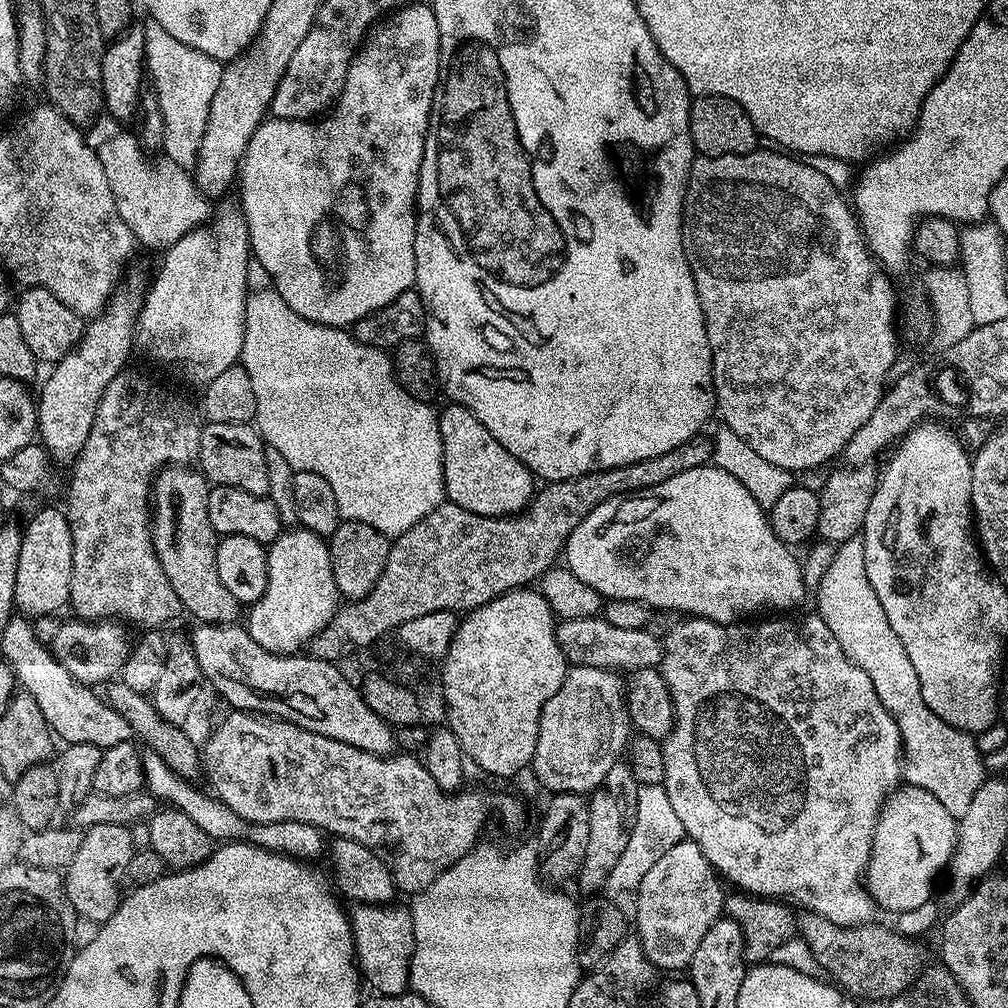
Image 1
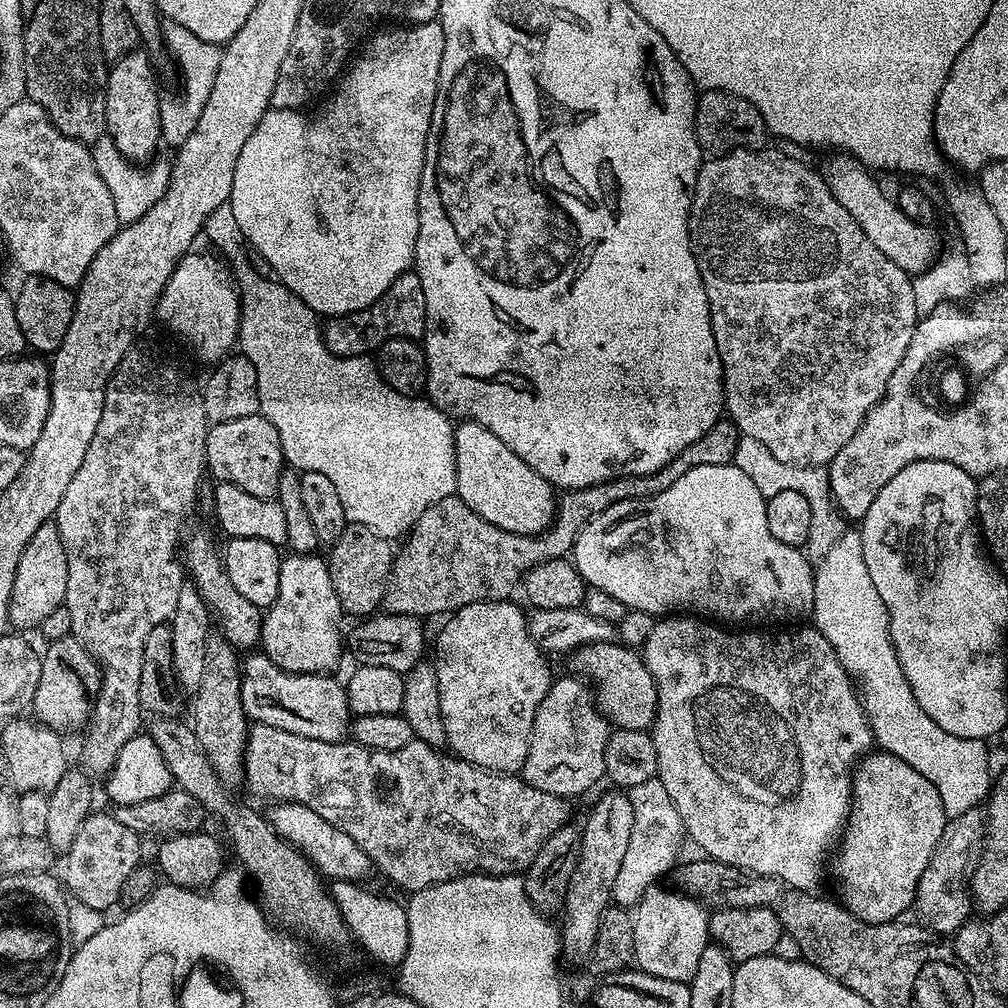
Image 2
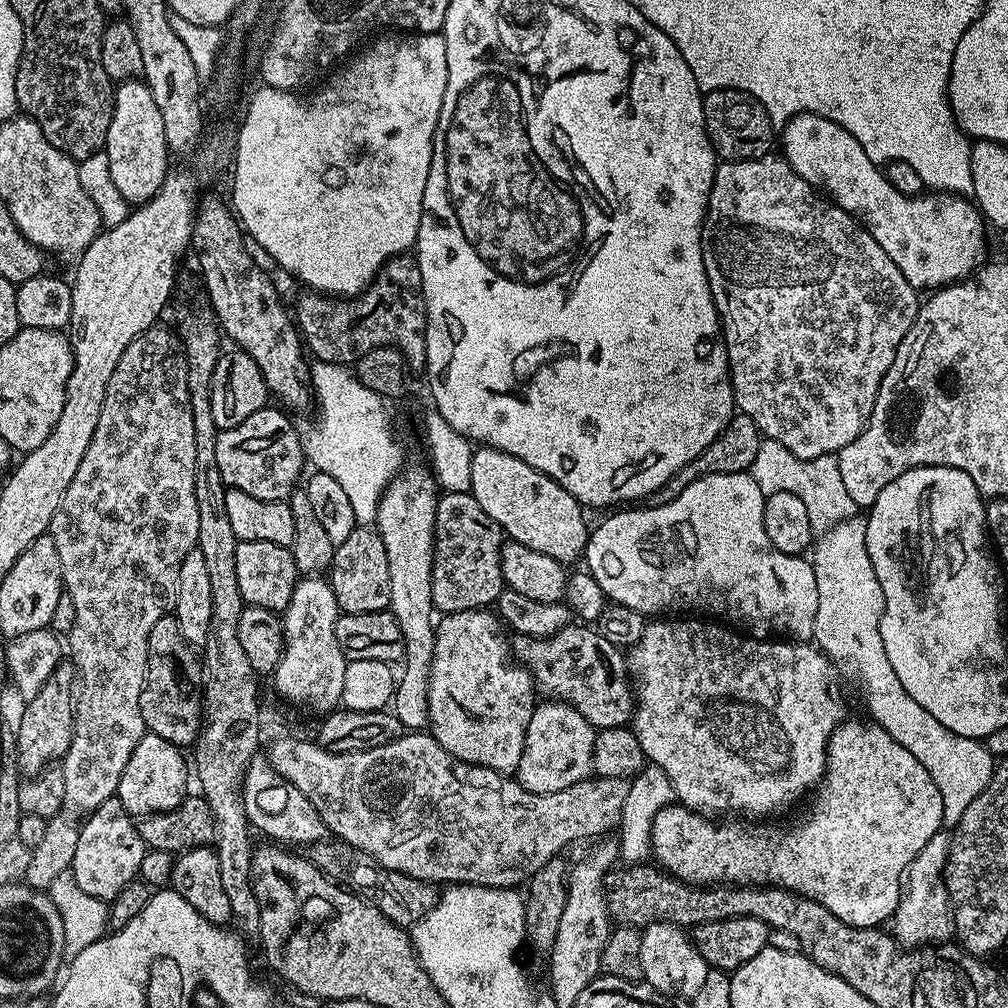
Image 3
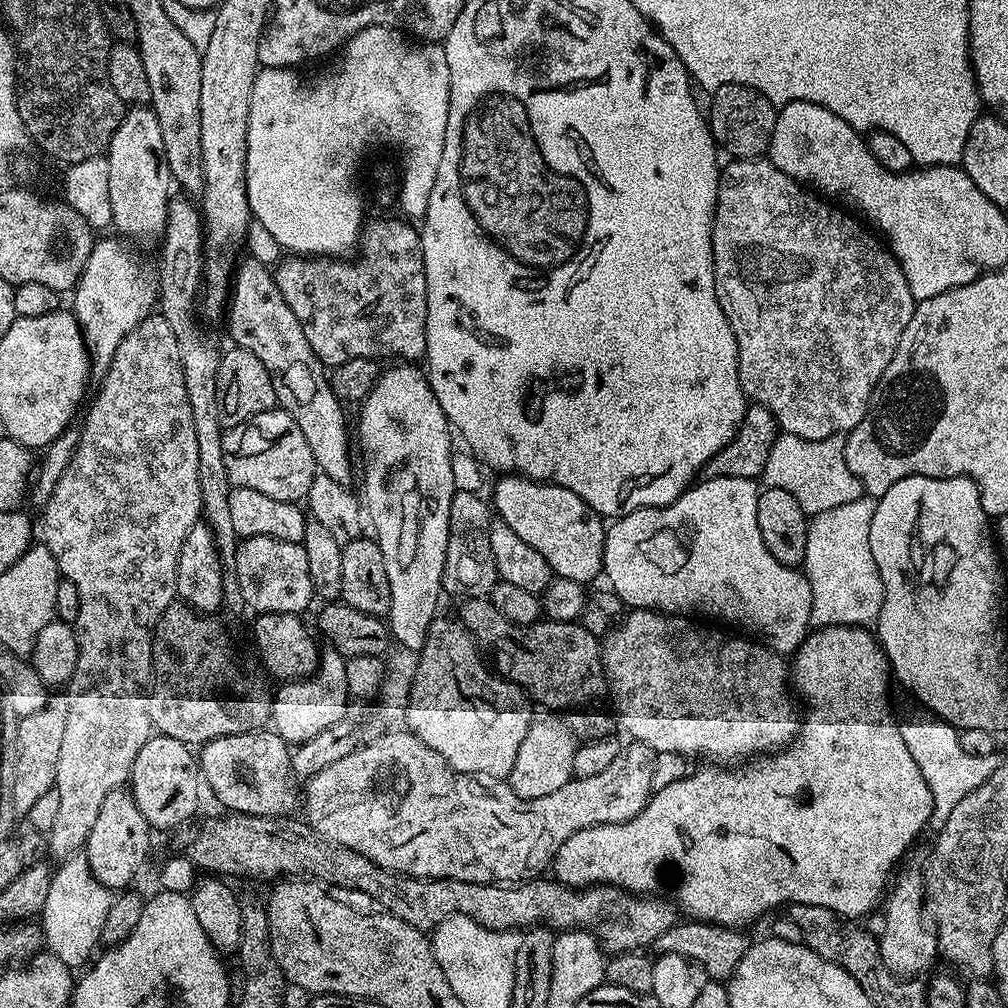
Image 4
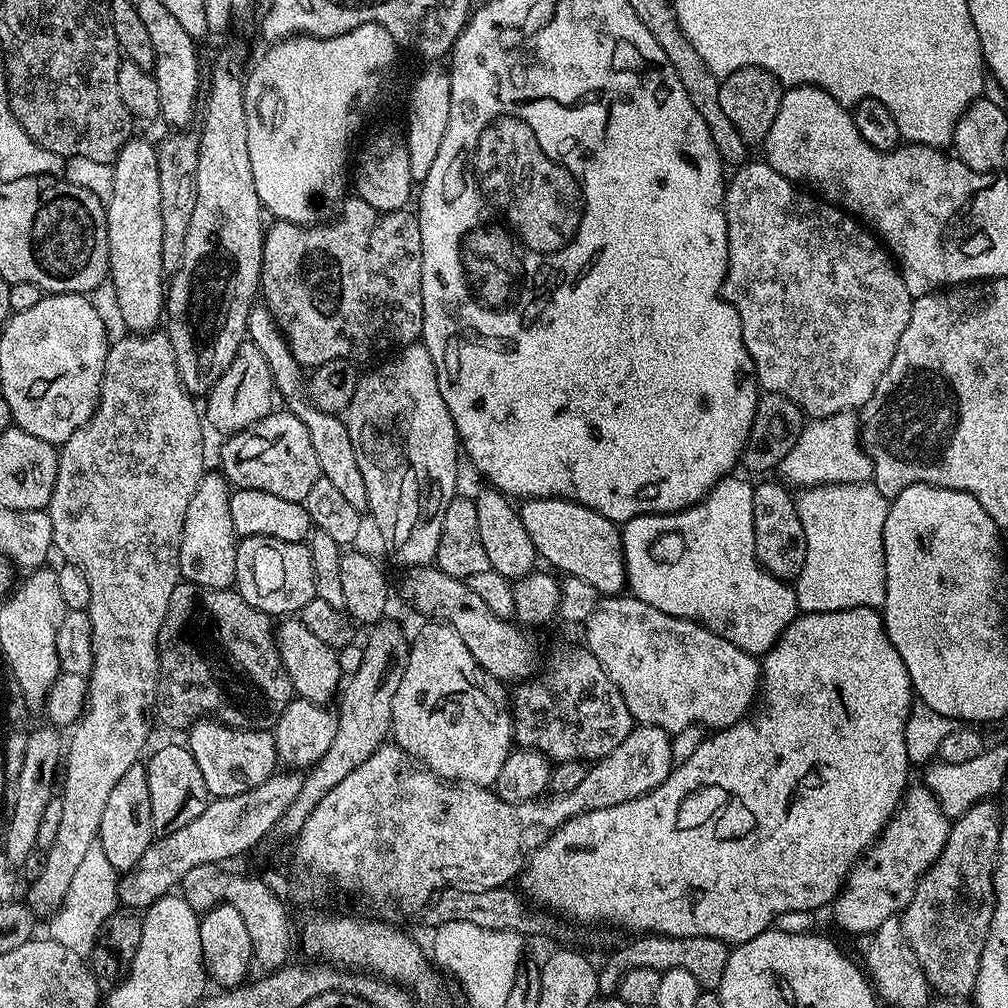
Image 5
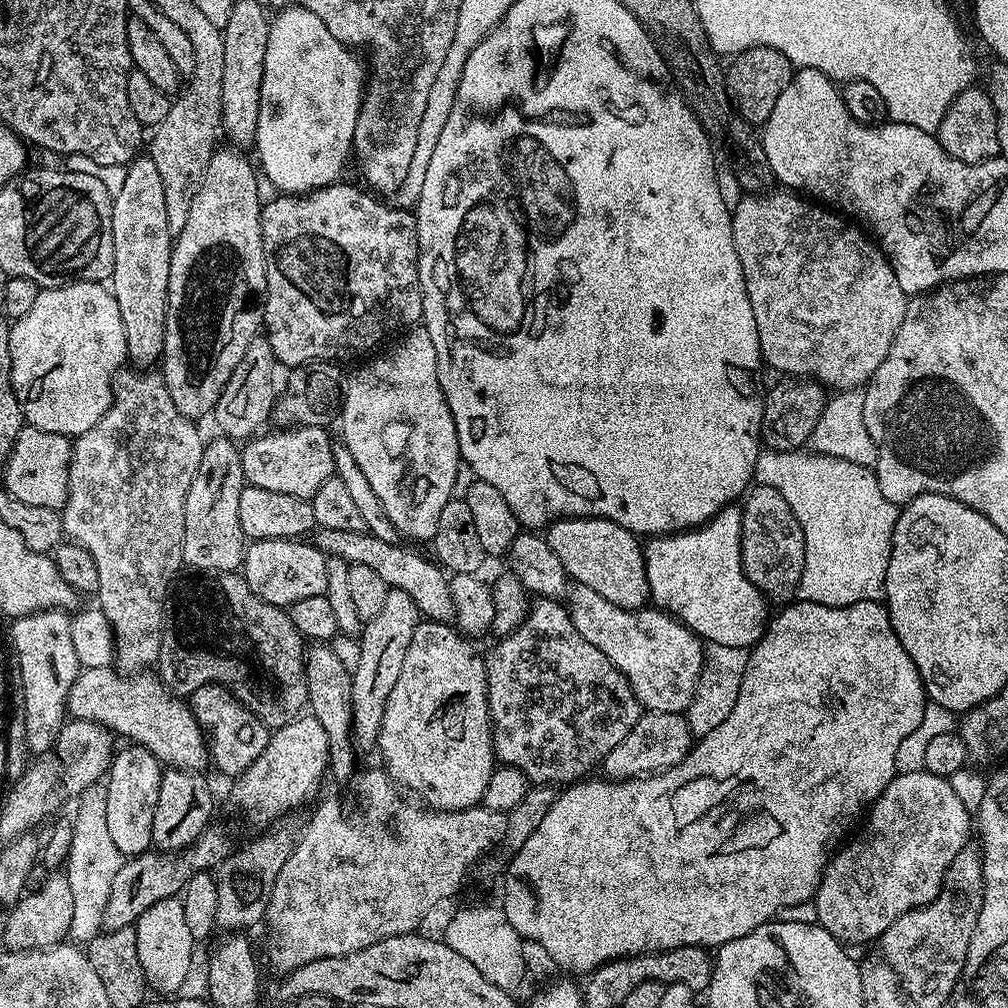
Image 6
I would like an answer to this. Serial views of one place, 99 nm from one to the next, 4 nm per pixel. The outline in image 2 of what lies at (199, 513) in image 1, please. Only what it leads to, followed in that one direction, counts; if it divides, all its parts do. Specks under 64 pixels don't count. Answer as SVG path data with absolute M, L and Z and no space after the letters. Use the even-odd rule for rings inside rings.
M196 532L192 537L185 539L182 544L182 563L186 569L187 579L196 587L198 594L204 600L209 613L220 623L219 631L225 640L237 650L252 650L260 643L262 622L264 617L262 609L254 606L234 586L230 586L228 576L224 573L224 562L215 548L210 537L204 532Z

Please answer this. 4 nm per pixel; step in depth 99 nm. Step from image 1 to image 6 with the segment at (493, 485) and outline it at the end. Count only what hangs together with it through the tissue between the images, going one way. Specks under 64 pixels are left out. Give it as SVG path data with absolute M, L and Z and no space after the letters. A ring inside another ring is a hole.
M572 516L548 525L546 539L575 583L590 586L614 606L635 610L649 603L644 550L636 533L597 516Z

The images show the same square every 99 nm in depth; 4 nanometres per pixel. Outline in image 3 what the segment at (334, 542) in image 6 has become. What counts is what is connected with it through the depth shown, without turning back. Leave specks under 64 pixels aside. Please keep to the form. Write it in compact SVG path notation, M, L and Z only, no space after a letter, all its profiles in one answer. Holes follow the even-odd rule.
M573 622L548 638L513 635L510 652L527 668L537 689L548 695L545 697L574 706L592 728L623 728L631 721L636 697L625 653L606 642L595 627Z

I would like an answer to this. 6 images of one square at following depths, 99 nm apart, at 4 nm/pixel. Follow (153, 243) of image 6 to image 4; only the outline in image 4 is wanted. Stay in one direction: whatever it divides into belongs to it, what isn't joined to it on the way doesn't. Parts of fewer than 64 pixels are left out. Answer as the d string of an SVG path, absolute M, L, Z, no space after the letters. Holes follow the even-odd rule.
M132 106L125 111L118 130L114 130L108 143L106 155L110 170L111 227L117 228L121 232L117 233L129 241L159 237L164 231L174 181L164 157L162 126L158 126L158 118L152 107Z

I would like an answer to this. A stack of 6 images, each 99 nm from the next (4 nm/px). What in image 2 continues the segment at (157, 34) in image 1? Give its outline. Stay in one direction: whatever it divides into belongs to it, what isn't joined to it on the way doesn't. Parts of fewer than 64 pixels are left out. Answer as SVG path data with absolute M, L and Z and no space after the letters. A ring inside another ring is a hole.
M164 20L161 23L160 34L163 47L166 52L168 48L169 54L176 59L176 64L180 67L181 74L184 75L180 80L180 93L177 96L165 95L160 102L160 134L163 143L178 146L182 142L186 142L186 138L190 138L190 134L194 134L194 126L198 126L198 117L202 114L202 106L206 106L206 98L210 98L210 89L214 86L214 78L218 75L218 66L222 63L222 48L218 44L202 42L202 38L198 38L198 34L190 34L190 30L186 30L186 26L178 26L178 22L173 20Z

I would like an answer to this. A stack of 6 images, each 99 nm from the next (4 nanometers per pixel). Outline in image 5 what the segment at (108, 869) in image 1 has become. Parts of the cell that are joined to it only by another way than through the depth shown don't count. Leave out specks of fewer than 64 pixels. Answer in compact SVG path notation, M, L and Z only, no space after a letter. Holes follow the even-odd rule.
M137 762L122 774L118 786L114 786L110 798L106 798L106 810L102 813L102 822L98 833L98 845L106 854L107 861L117 873L129 872L142 857L154 839L150 822L150 786L148 770L143 763Z

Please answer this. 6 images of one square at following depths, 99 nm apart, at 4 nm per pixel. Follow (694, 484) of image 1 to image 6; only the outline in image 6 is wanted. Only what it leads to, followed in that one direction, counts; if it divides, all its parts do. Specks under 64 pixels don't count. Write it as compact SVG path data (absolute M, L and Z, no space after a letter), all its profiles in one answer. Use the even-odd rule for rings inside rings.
M729 506L716 515L713 520L707 520L694 528L689 528L682 532L674 532L663 536L651 537L643 545L644 565L646 566L646 578L648 579L648 595L651 603L655 607L665 611L670 616L675 616L681 624L685 624L692 632L700 637L701 641L708 644L717 644L718 646L730 646L731 648L747 648L751 649L764 636L764 630L768 627L770 619L770 602L758 590L758 586L754 586L754 582L750 582L750 578L746 578L746 570L742 566L742 511L739 507Z

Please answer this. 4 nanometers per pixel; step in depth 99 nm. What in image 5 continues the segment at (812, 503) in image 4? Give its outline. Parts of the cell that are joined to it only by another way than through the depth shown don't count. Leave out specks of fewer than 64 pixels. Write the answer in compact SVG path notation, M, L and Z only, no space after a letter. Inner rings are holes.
M843 412L809 421L789 454L778 465L778 472L789 485L794 484L797 488L869 483L873 476L873 462L860 443L859 417L853 412Z

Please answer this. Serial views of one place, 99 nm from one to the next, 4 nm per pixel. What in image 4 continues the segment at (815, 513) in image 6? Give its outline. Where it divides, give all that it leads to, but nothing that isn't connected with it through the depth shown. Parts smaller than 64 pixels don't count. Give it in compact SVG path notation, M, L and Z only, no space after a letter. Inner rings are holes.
M863 494L856 501L835 506L811 517L802 571L810 582L811 627L833 628L875 625L884 601L884 580L870 554L870 522L874 522L876 500Z

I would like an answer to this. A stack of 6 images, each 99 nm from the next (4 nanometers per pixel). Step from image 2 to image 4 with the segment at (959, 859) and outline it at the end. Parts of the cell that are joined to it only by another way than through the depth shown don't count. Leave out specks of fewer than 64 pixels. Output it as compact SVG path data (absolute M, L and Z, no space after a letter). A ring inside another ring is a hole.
M908 868L900 877L895 877L883 905L884 929L878 932L882 962L901 978L916 978L927 973L928 968L938 960L936 930L930 923L926 911L926 893L924 890L925 873L916 868Z

